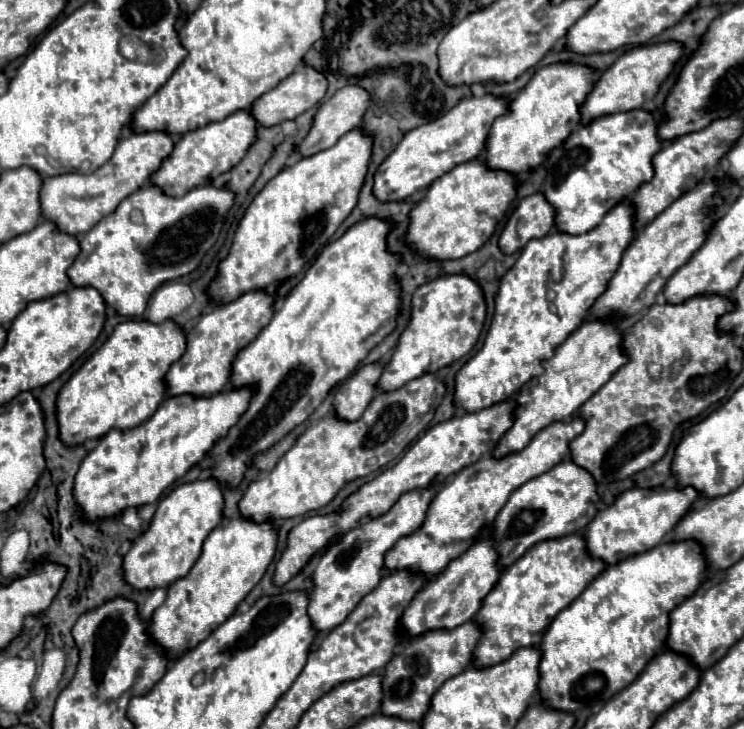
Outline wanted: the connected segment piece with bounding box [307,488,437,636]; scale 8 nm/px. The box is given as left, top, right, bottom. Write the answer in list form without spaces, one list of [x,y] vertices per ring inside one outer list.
[[[425,488],[403,494],[389,512],[385,512],[379,518],[361,522],[359,528],[345,534],[337,544],[333,544],[321,556],[321,560],[317,562],[311,574],[313,590],[309,594],[309,606],[307,606],[317,636],[325,636],[335,626],[339,626],[349,616],[353,606],[357,606],[357,602],[379,584],[381,576],[385,574],[383,566],[385,552],[391,550],[399,538],[409,536],[413,530],[421,526],[421,522],[425,520],[427,506],[433,500],[435,492],[437,488]]]

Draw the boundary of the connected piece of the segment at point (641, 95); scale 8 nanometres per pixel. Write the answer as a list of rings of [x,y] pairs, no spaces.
[[[679,42],[645,44],[645,46],[635,46],[635,48],[627,50],[593,84],[593,90],[587,94],[585,102],[581,104],[581,124],[587,126],[591,120],[607,116],[607,114],[637,110],[645,102],[653,100],[661,82],[671,74],[673,66],[681,58],[681,54],[683,54],[683,46]]]

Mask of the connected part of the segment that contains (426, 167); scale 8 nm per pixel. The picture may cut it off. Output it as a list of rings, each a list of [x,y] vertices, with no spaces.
[[[485,94],[481,98],[471,96],[461,100],[441,118],[409,130],[403,136],[403,140],[395,146],[395,150],[377,168],[373,178],[373,196],[379,202],[405,200],[413,196],[417,190],[427,188],[433,180],[441,178],[455,166],[477,158],[485,148],[485,140],[495,118],[505,114],[505,110],[507,102],[503,98],[495,98],[491,94]]]

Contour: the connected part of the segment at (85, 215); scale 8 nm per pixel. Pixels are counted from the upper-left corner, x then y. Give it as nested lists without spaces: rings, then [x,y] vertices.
[[[145,132],[131,134],[117,142],[115,152],[107,164],[97,168],[91,174],[61,174],[53,178],[43,178],[39,204],[43,216],[57,226],[59,232],[81,236],[89,232],[105,214],[111,214],[123,198],[145,186],[151,174],[159,168],[161,160],[167,158],[173,150],[173,140],[165,132]]]

